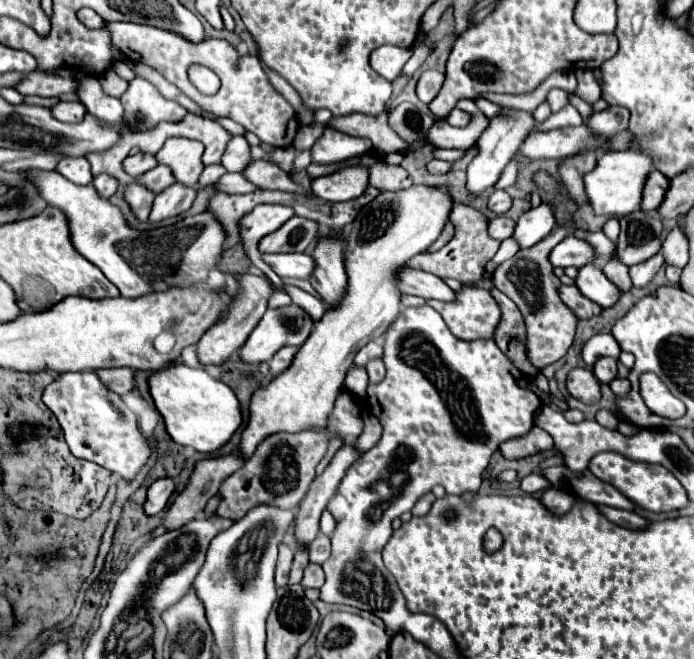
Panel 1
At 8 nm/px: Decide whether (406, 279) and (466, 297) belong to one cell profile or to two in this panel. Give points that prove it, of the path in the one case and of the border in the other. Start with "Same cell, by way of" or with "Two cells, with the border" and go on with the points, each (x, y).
Two cells, with the border (426, 301), (428, 299), (435, 299), (443, 302), (452, 302), (455, 299), (456, 292)

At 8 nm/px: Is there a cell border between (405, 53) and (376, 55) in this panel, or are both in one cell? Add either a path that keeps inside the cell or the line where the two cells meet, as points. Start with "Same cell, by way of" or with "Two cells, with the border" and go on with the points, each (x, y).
Same cell, by way of (391, 53)

